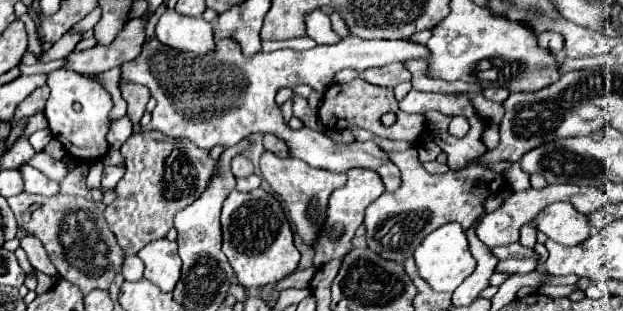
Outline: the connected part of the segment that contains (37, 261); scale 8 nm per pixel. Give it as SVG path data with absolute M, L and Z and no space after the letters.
M29 236L29 238L23 238L21 240L21 248L27 252L29 256L29 262L31 266L37 270L37 272L43 272L47 276L55 276L57 274L57 268L51 264L43 244L35 238L35 236Z

